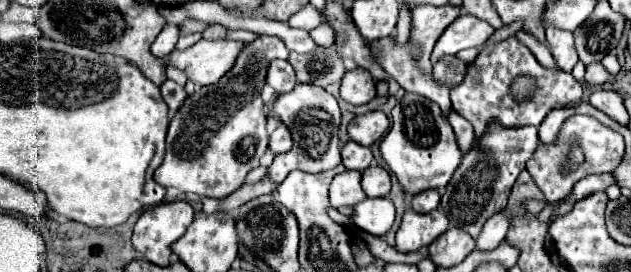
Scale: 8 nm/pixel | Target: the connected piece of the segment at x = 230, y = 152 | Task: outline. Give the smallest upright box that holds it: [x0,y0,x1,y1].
[155,34,289,200]

